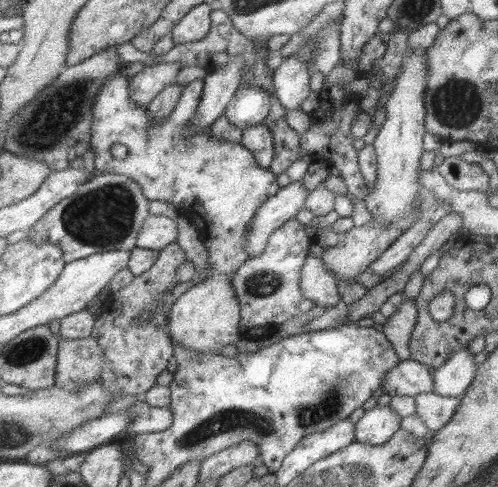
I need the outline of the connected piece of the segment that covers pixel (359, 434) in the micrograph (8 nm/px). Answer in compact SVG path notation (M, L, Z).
M387 405L365 411L354 424L354 439L368 445L382 445L400 429L401 417Z

